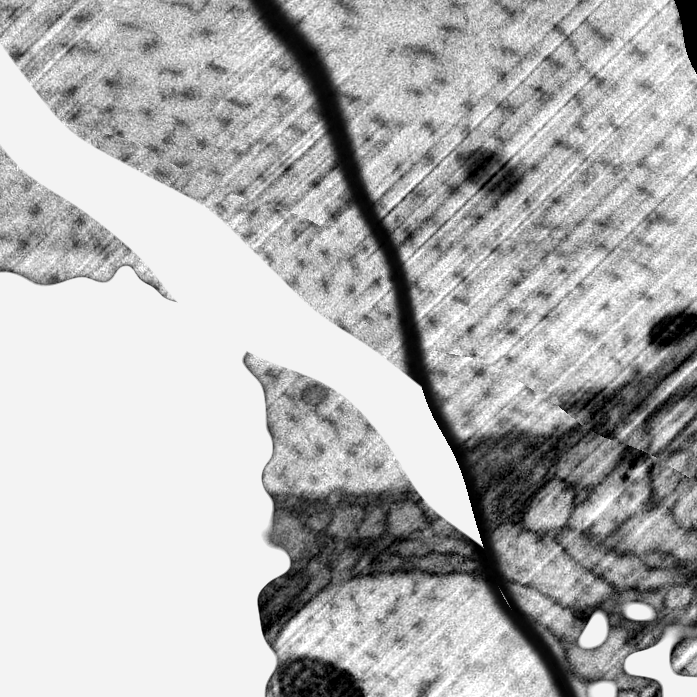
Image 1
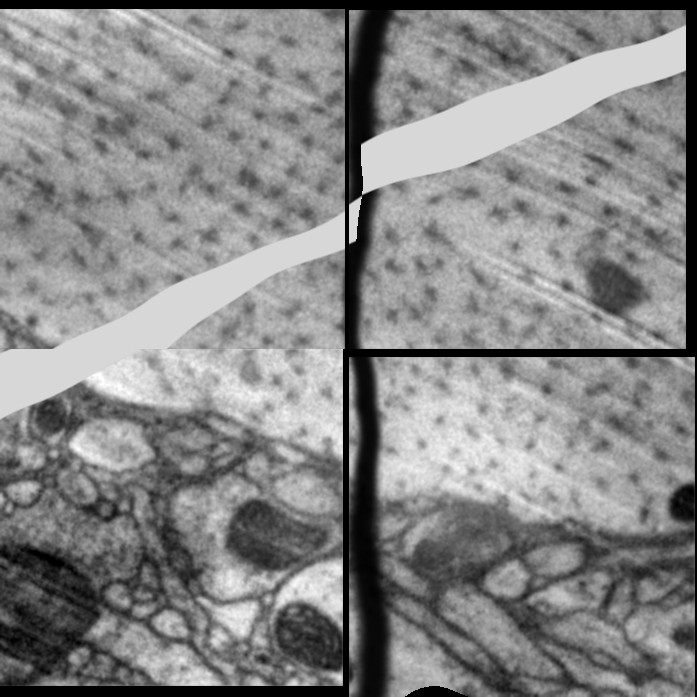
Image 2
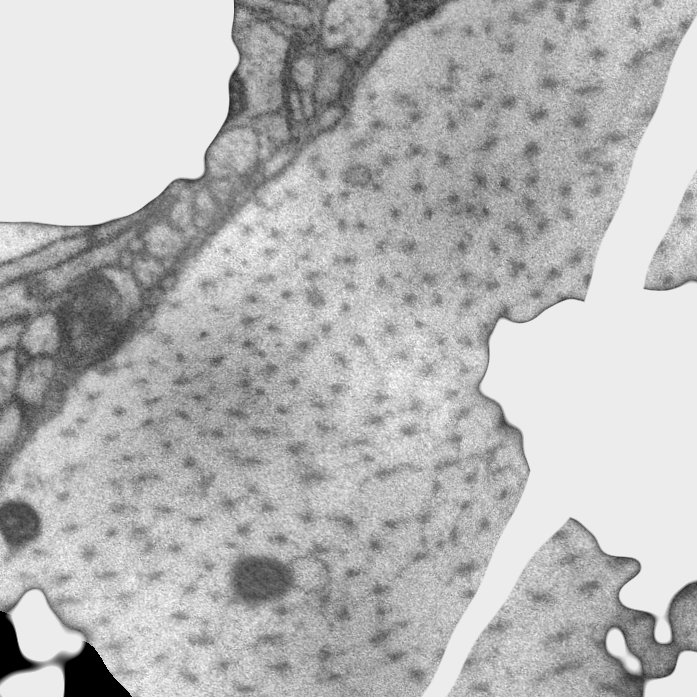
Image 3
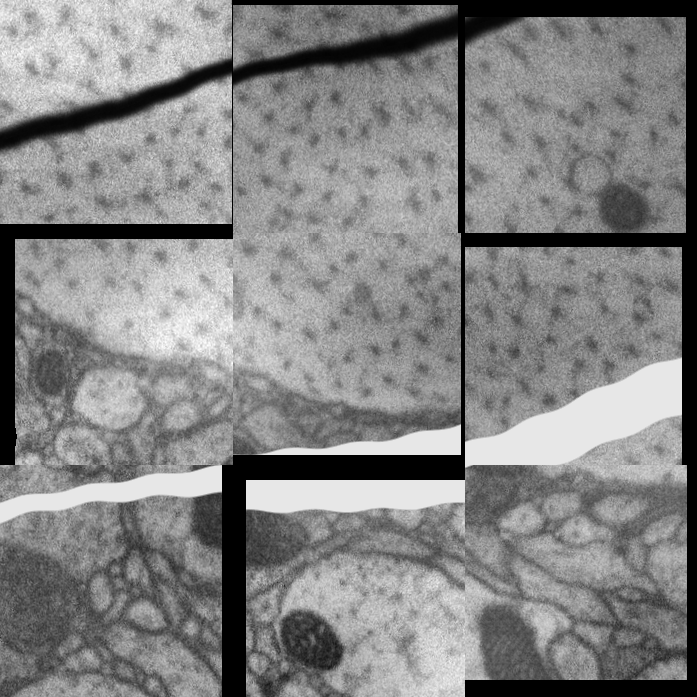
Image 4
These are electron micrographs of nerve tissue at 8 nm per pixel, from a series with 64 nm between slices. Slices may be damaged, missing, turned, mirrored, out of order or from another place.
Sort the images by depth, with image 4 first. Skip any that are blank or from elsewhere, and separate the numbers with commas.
4, 3, 2, 1

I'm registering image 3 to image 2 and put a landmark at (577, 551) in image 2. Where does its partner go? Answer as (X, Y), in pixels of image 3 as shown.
(32, 411)

